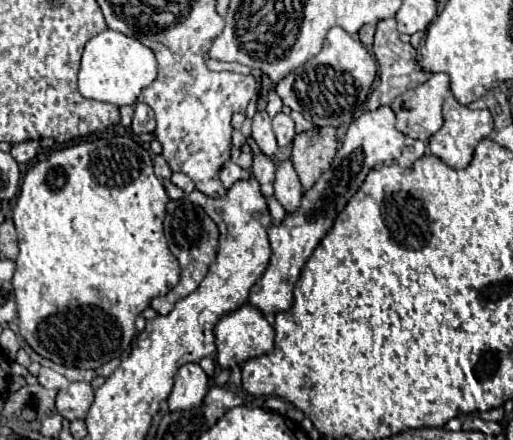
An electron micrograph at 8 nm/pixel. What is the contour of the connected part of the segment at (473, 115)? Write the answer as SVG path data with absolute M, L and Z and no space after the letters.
M453 97L445 99L443 103L443 127L429 139L429 151L433 155L437 155L441 161L445 161L449 167L453 169L465 169L473 157L475 145L489 137L489 133L493 131L493 117L487 109L469 109L461 103L457 103Z

